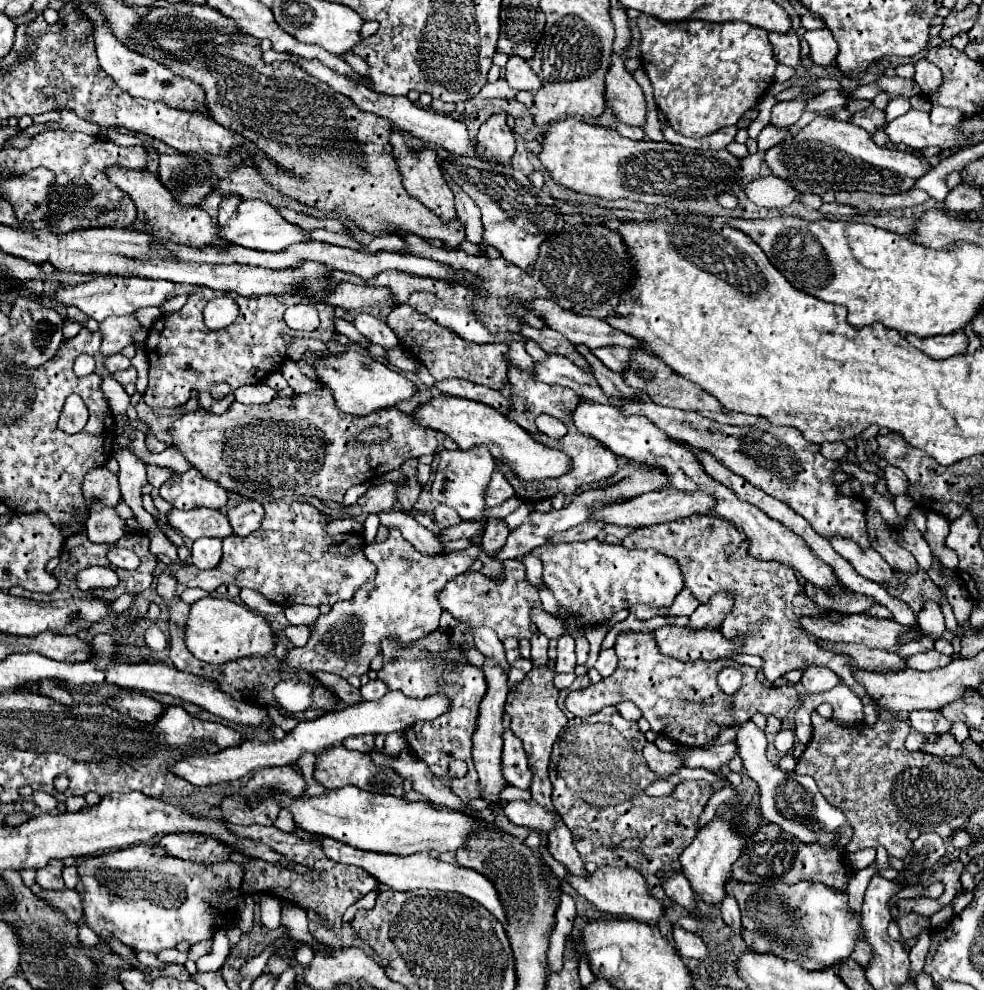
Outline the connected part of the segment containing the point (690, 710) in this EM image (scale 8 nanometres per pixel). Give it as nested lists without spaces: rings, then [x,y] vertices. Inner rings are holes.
[[[622,631],[616,639],[614,651],[618,655],[616,671],[588,685],[582,691],[572,691],[564,705],[576,717],[588,717],[608,705],[616,705],[618,701],[634,701],[634,705],[642,711],[642,717],[650,723],[650,729],[674,739],[684,747],[700,747],[710,743],[720,735],[722,729],[750,721],[754,713],[774,715],[784,719],[798,703],[800,695],[794,685],[784,683],[778,687],[764,685],[756,669],[750,665],[738,665],[736,661],[680,661],[668,655],[662,655],[656,639],[650,631]],[[724,667],[734,667],[744,673],[742,687],[734,695],[726,695],[716,685],[716,673]]]

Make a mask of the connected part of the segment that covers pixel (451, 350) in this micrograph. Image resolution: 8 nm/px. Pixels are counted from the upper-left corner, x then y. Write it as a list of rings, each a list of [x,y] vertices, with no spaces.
[[[406,303],[396,305],[392,309],[392,313],[388,315],[388,325],[398,335],[402,345],[408,351],[412,351],[428,367],[428,371],[434,375],[436,381],[460,377],[460,379],[468,379],[472,383],[492,387],[492,389],[502,389],[504,383],[508,383],[510,363],[506,359],[506,353],[508,353],[506,343],[504,345],[470,343],[470,341],[462,339],[460,335],[456,335],[454,331],[450,331],[448,327],[440,327],[436,321],[418,313],[414,307],[410,307]]]

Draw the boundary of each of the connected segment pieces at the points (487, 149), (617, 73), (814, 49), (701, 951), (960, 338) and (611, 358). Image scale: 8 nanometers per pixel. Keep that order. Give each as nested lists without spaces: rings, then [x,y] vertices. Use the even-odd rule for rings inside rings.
[[[506,113],[492,115],[486,123],[482,123],[476,141],[480,147],[480,159],[498,163],[510,161],[516,143],[514,143],[514,133],[506,123]]]
[[[612,53],[612,63],[606,75],[606,91],[604,91],[606,105],[614,111],[614,115],[628,125],[642,127],[646,119],[646,101],[640,85],[628,73],[624,59]]]
[[[814,29],[806,31],[804,39],[810,45],[810,59],[816,65],[834,65],[834,57],[838,51],[838,43],[834,41],[832,33],[828,29]]]
[[[674,927],[672,935],[674,935],[674,941],[676,941],[676,949],[682,957],[692,957],[692,959],[700,959],[700,961],[710,959],[712,951],[704,943],[704,939],[700,939],[696,933],[684,931],[682,927]]]
[[[958,331],[952,335],[936,335],[936,337],[906,335],[906,341],[916,349],[924,351],[932,359],[948,359],[952,355],[960,355],[966,351],[968,335],[964,331]]]
[[[600,347],[596,351],[592,351],[608,369],[612,369],[614,373],[624,375],[624,371],[630,369],[630,355],[632,351],[626,347]]]

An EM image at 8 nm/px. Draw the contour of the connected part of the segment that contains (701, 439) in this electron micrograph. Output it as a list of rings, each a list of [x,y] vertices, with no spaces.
[[[644,399],[644,403],[622,405],[622,411],[630,415],[644,415],[668,437],[682,439],[696,449],[712,453],[718,461],[722,461],[728,469],[744,477],[748,483],[776,497],[778,501],[794,509],[798,515],[802,515],[818,535],[826,539],[844,537],[864,549],[870,547],[864,501],[860,497],[838,495],[838,485],[832,481],[832,473],[840,467],[840,463],[822,457],[820,445],[808,443],[798,429],[774,425],[764,417],[752,427],[720,425],[708,417],[702,417],[696,411],[682,411],[674,407],[656,405],[650,399]]]

